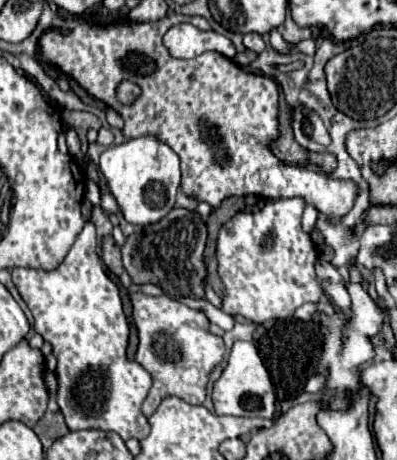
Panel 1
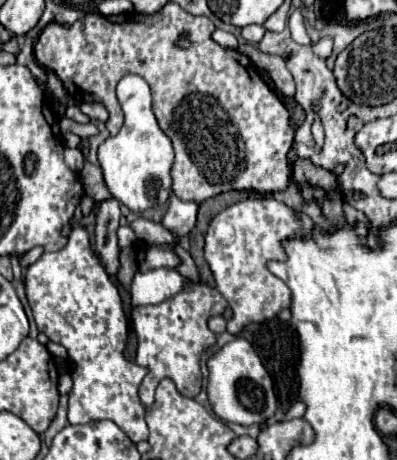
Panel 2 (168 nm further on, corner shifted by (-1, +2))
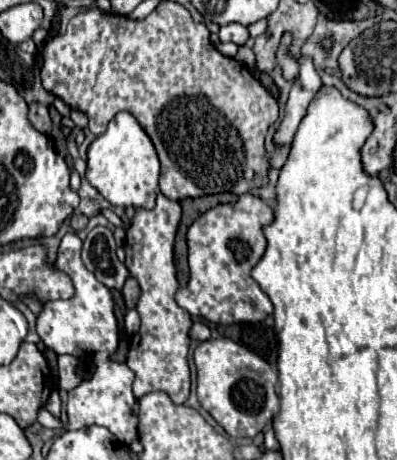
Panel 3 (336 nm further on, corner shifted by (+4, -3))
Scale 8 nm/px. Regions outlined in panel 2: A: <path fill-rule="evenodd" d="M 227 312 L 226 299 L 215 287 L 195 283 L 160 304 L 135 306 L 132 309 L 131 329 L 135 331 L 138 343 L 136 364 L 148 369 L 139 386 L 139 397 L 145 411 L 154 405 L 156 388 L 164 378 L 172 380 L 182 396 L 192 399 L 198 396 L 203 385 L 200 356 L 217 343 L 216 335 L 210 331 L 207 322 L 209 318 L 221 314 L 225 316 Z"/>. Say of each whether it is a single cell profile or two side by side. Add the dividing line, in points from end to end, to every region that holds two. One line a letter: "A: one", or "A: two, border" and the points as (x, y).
A: one

